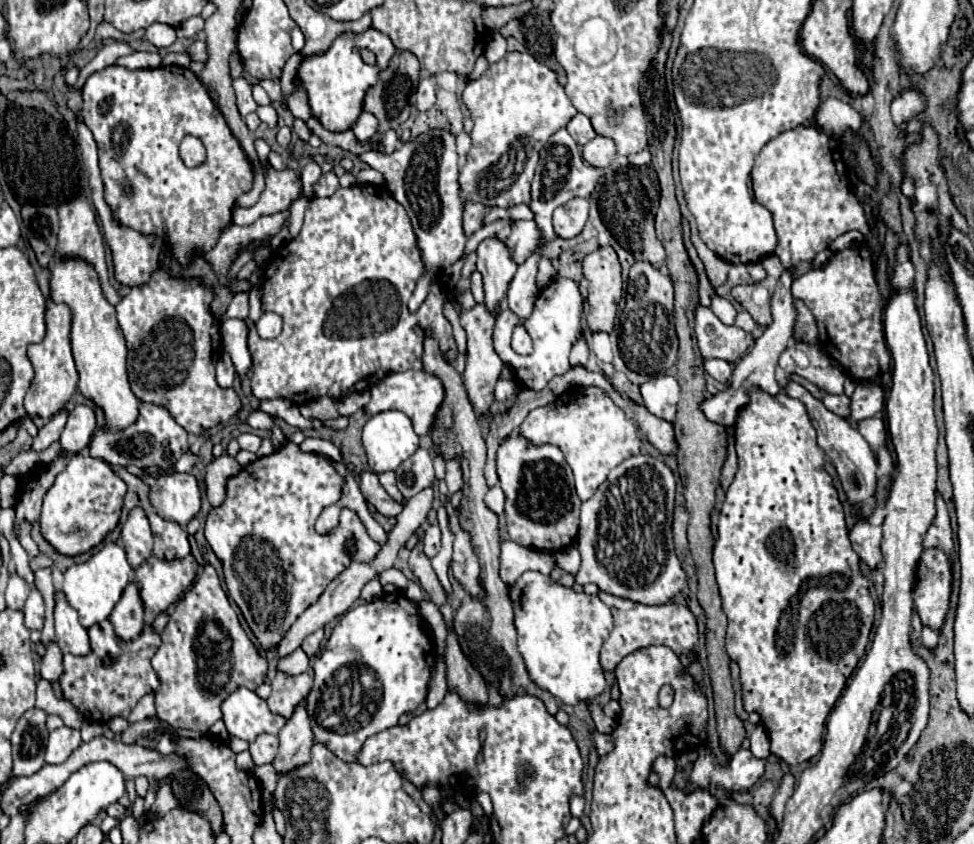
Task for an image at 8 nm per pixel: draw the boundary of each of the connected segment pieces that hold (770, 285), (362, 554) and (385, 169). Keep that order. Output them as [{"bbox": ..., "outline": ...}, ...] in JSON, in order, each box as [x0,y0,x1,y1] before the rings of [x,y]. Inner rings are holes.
[{"bbox":[732,267,784,327],"outline":[[[772,267],[772,277],[768,276],[764,281],[753,285],[736,285],[732,287],[732,297],[754,317],[754,321],[760,327],[770,325],[772,321],[770,301],[772,294],[775,291],[778,279],[784,271],[784,267]]]},{"bbox":[206,441,380,651],"outline":[[[286,441],[280,449],[274,453],[260,457],[252,461],[250,465],[242,467],[240,473],[228,477],[226,481],[226,499],[222,505],[212,507],[206,519],[206,541],[210,543],[216,557],[222,561],[224,567],[224,579],[230,591],[230,597],[240,607],[248,627],[256,635],[262,651],[274,651],[286,631],[292,627],[292,623],[320,597],[320,593],[326,589],[326,585],[350,565],[350,561],[372,561],[380,549],[380,545],[370,539],[366,533],[364,523],[352,509],[340,511],[340,523],[336,527],[336,533],[332,535],[320,535],[314,529],[314,523],[324,507],[334,505],[342,497],[342,485],[344,479],[336,471],[332,459],[324,453],[304,453],[296,443]],[[266,541],[274,549],[262,547]],[[348,541],[354,541],[352,547],[348,547]]]},{"bbox":[358,129,466,313],"outline":[[[432,129],[404,143],[400,149],[396,149],[390,155],[382,155],[378,151],[366,151],[360,153],[358,159],[386,177],[388,191],[406,209],[408,217],[412,219],[412,227],[418,239],[418,249],[424,263],[424,271],[408,301],[410,313],[416,313],[424,303],[430,285],[438,277],[438,273],[450,267],[464,253],[466,235],[462,231],[462,201],[458,195],[460,191],[458,153],[456,153],[454,135],[450,135],[448,131]]]}]

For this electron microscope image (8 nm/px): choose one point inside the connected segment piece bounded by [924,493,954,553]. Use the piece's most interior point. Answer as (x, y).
(939, 535)

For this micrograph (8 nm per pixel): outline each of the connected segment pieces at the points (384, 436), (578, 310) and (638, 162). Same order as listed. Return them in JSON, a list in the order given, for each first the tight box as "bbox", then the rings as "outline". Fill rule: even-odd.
[{"bbox":[362,411,420,475],"outline":[[[402,411],[376,413],[366,421],[366,425],[362,429],[362,445],[368,455],[368,465],[376,475],[380,475],[384,471],[396,471],[396,467],[418,449],[418,441],[420,439],[412,427],[410,417]]]},{"bbox":[492,277,584,391],"outline":[[[556,277],[546,289],[540,291],[530,317],[526,317],[526,319],[516,317],[510,309],[504,309],[496,317],[494,335],[492,335],[494,349],[496,349],[498,357],[512,369],[514,379],[520,387],[540,391],[548,385],[548,381],[552,377],[564,375],[570,369],[570,363],[568,363],[570,349],[572,349],[574,341],[582,335],[582,327],[580,327],[582,311],[584,311],[584,299],[578,291],[578,283],[572,281],[572,279],[566,279],[566,277]],[[518,325],[526,327],[528,335],[532,337],[534,351],[530,355],[518,355],[510,345],[512,343],[512,331]]]},{"bbox":[627,150,652,166],"outline":[[[644,150],[640,153],[627,157],[628,162],[634,166],[651,166],[652,156],[649,150]]]}]

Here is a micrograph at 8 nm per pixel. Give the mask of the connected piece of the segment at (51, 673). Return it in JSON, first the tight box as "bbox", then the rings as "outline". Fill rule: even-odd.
{"bbox":[40,643,64,683],"outline":[[[50,643],[50,649],[46,651],[44,659],[42,659],[42,667],[40,667],[40,675],[42,679],[50,681],[50,683],[56,683],[60,679],[60,673],[64,671],[64,665],[62,665],[62,653],[60,649],[56,647],[56,643]]]}

